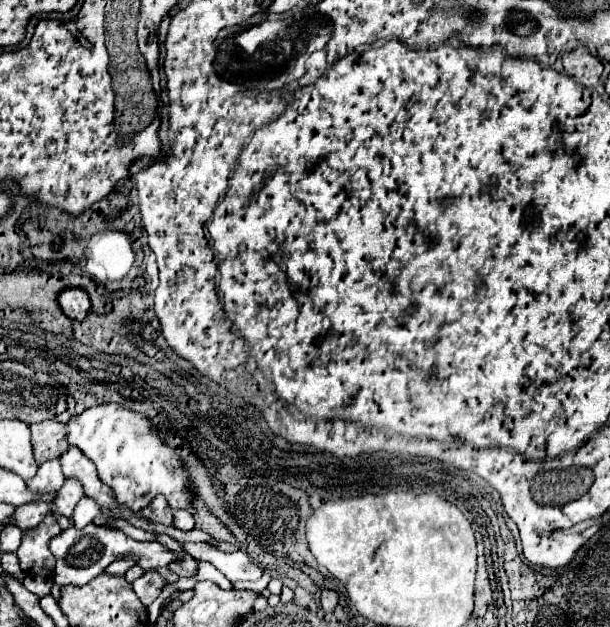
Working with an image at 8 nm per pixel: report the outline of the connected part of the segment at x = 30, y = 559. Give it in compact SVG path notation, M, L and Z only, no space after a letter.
M49 511L49 517L43 519L35 529L23 533L21 547L17 549L17 557L19 557L21 569L27 575L53 577L55 557L49 551L49 541L59 533L61 533L61 527L53 517L53 511Z

